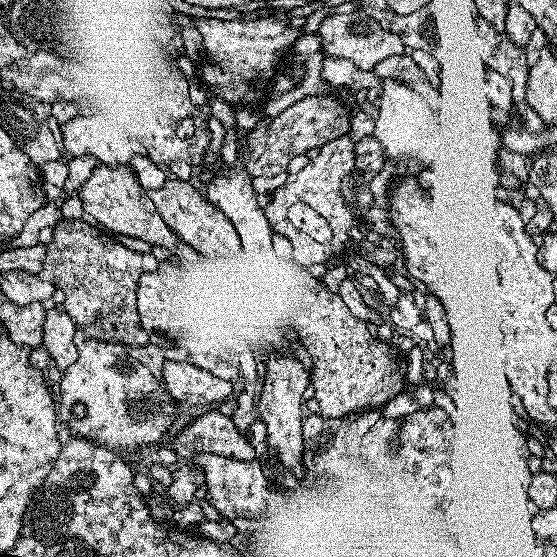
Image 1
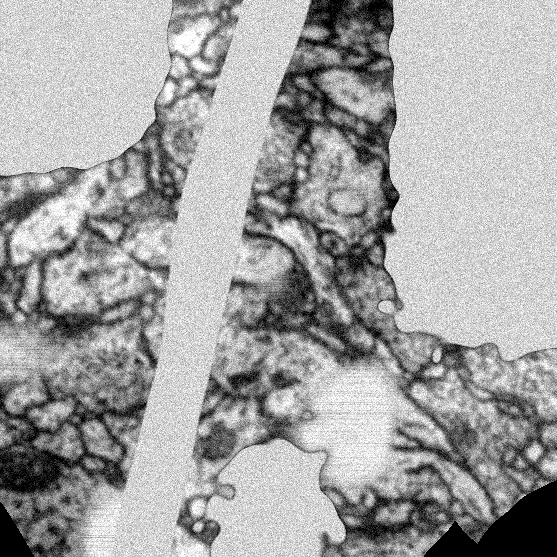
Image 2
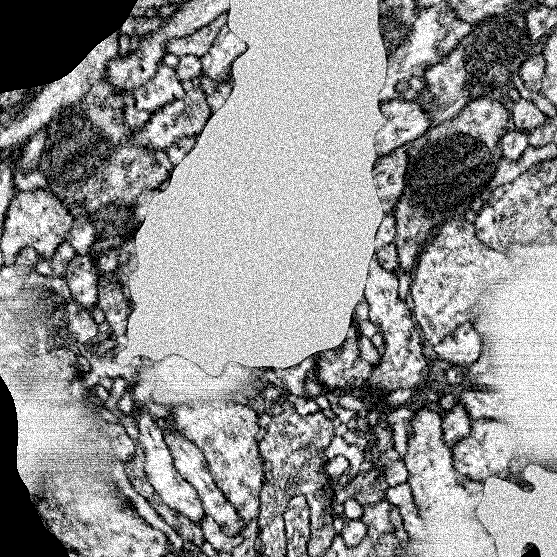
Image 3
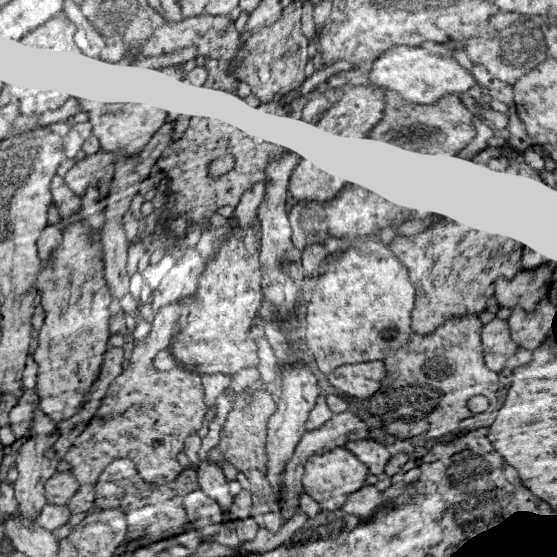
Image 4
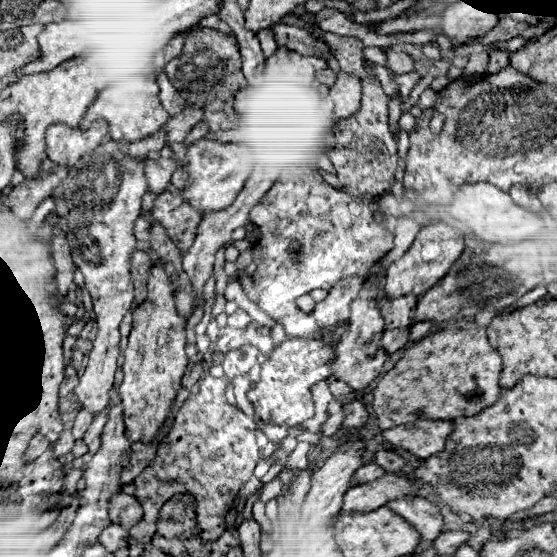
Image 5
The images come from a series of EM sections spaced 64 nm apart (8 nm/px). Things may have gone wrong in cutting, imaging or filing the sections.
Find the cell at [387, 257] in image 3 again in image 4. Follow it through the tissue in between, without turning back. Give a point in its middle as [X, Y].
[311, 260]

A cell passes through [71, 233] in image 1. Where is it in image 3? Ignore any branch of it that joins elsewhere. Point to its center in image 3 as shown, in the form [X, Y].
[517, 212]

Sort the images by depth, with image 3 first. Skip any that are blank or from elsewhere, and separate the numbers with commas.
3, 5, 4, 2, 1

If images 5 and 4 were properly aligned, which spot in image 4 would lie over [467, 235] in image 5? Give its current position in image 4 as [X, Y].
[383, 97]

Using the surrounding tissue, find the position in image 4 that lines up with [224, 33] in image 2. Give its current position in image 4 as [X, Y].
[188, 21]

